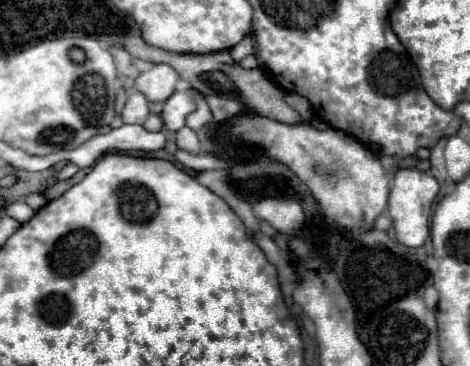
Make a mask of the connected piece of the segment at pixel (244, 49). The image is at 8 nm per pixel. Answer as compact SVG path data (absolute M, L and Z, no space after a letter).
M247 34L247 36L241 40L241 44L233 46L233 48L229 50L229 54L233 56L235 64L239 64L239 62L241 62L245 56L253 54L253 36L251 36L251 34Z

